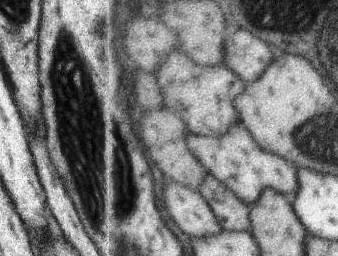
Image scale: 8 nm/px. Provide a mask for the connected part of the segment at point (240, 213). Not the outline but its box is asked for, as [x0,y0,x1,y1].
[198,174,251,231]

